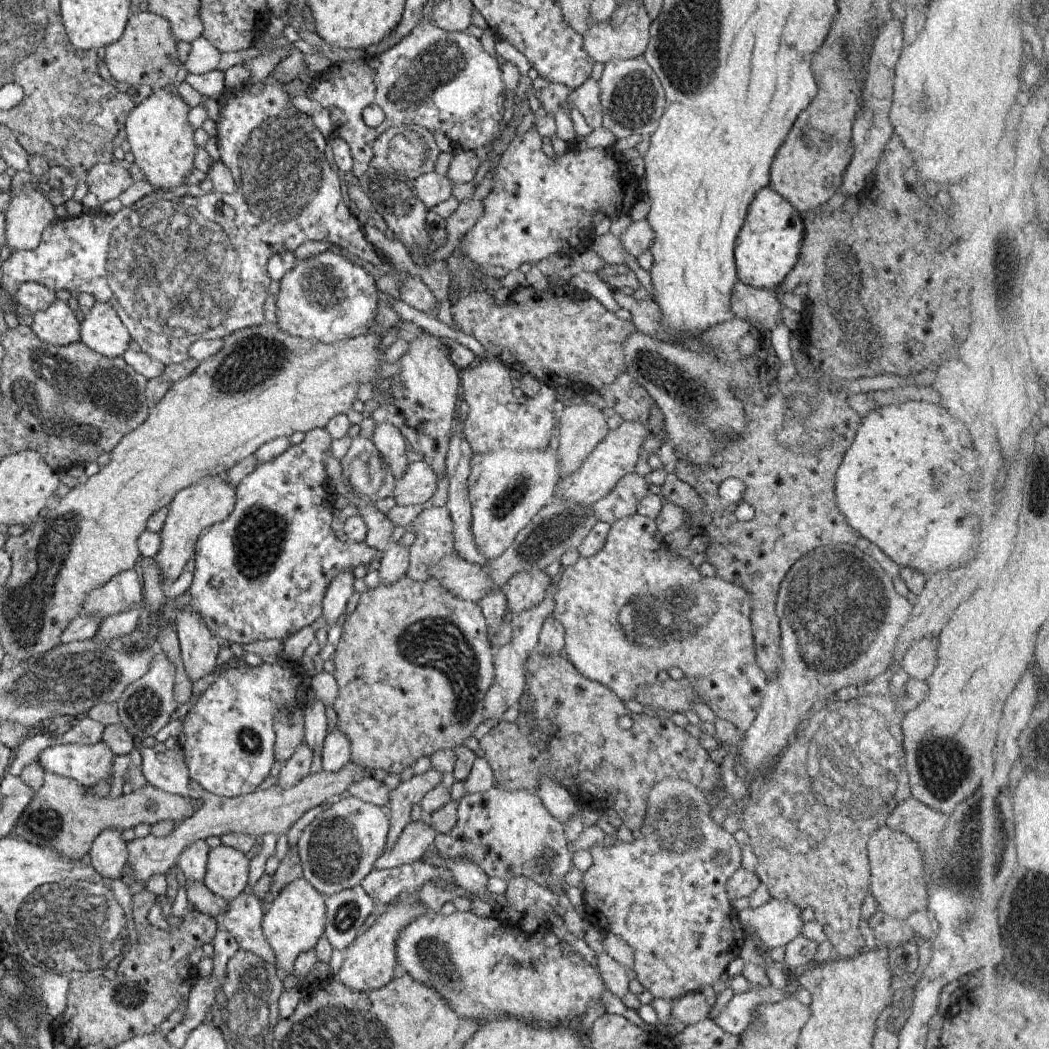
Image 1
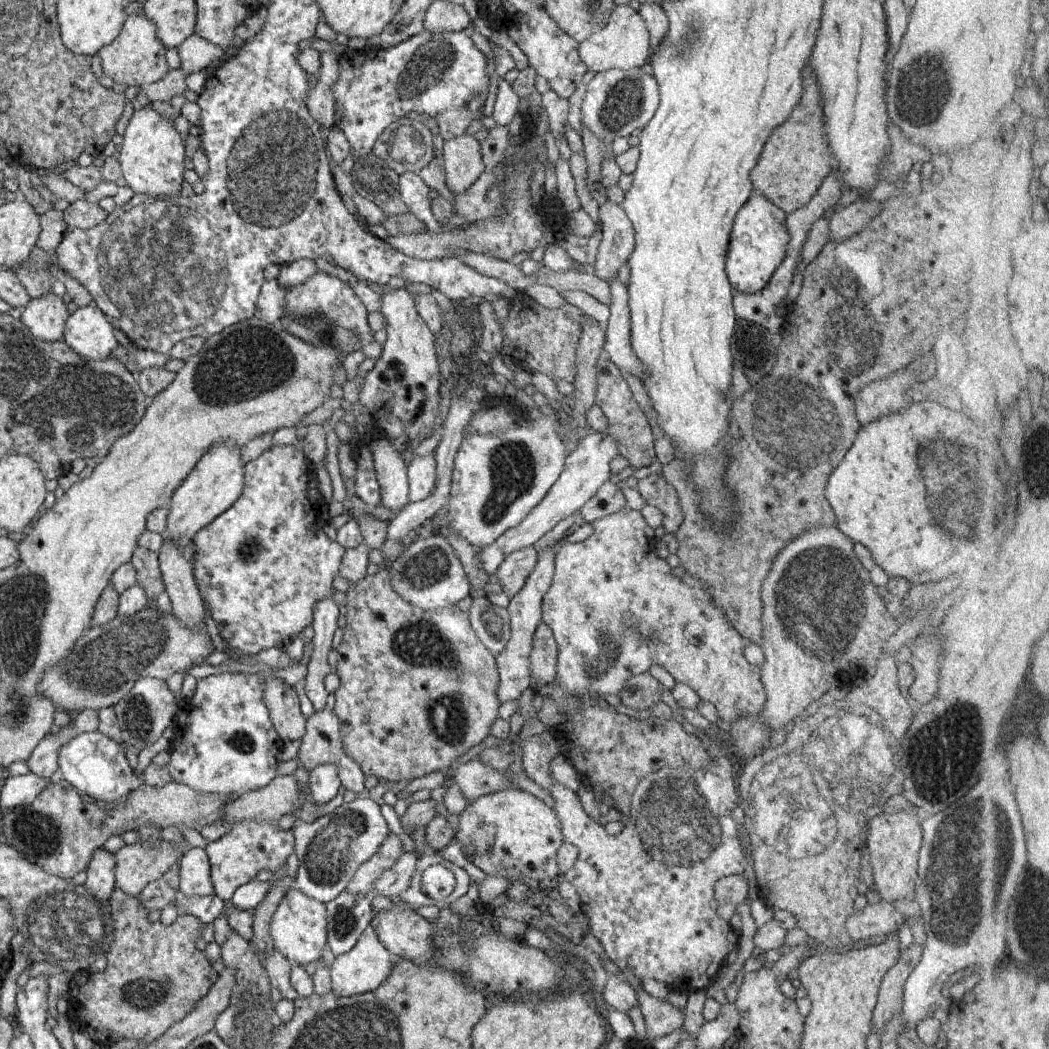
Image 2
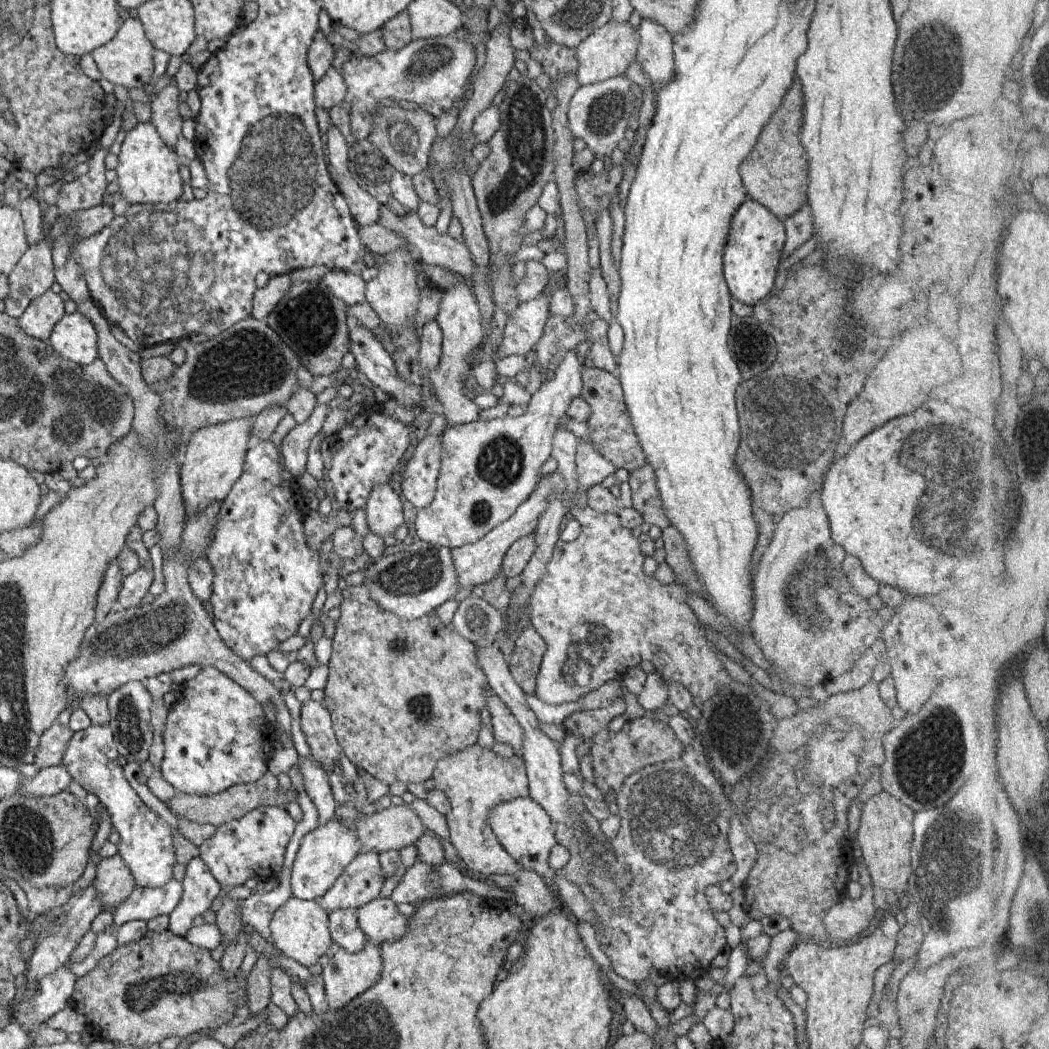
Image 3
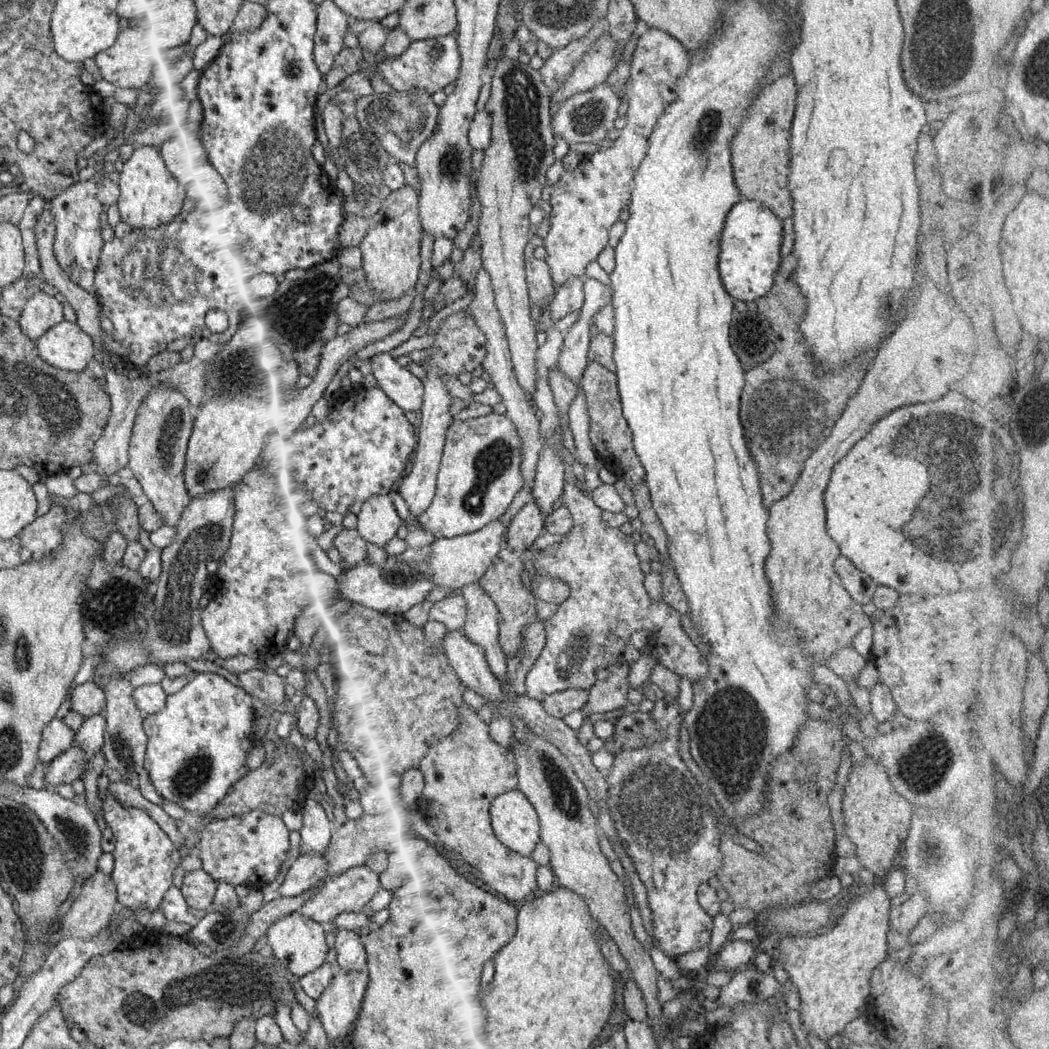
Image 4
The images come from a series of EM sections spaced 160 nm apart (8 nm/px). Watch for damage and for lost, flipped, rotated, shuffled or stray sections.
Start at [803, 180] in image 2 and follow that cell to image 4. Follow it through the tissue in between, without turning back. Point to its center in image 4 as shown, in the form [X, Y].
[760, 154]

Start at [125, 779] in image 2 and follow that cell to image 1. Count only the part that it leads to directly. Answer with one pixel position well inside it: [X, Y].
[88, 764]

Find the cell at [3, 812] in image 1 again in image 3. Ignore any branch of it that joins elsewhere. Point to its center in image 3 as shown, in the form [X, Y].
[49, 782]

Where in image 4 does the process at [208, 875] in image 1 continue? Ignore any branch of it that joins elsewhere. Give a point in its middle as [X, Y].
[250, 850]

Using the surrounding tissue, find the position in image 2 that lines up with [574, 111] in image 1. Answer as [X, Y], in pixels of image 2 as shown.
[574, 111]

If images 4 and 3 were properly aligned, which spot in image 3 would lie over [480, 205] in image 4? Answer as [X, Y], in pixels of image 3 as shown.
[482, 210]

